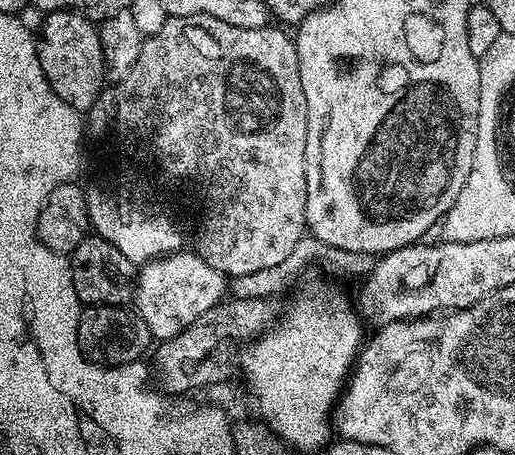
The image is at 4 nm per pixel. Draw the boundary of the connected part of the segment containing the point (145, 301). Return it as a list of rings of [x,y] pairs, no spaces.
[[[196,252],[186,253],[151,258],[137,271],[132,302],[144,324],[148,324],[151,339],[174,338],[192,324],[196,324],[196,320],[200,320],[204,312],[208,312],[227,297],[226,275],[216,272],[216,268],[212,268],[212,264],[205,262]]]

